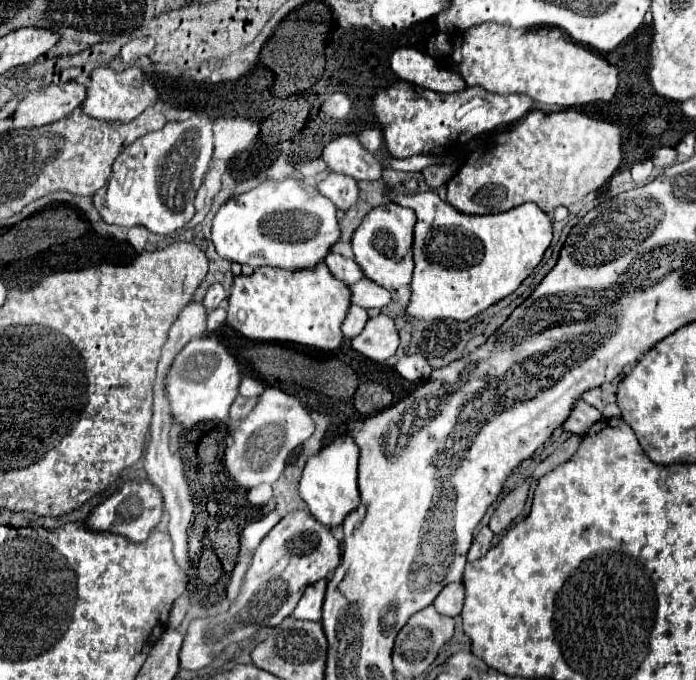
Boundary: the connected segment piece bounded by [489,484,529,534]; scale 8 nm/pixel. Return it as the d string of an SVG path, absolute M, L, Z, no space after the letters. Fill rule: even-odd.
M521 484L517 488L513 488L501 502L499 506L495 508L491 520L489 520L489 528L495 532L495 534L501 534L521 512L523 512L523 506L525 506L525 500L527 500L527 484Z

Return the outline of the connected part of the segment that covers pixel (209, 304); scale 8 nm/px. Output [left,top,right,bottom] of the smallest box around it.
[203,284,227,312]

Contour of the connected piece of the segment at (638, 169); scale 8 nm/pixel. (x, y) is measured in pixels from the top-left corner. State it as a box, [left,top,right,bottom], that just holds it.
[631,160,653,184]

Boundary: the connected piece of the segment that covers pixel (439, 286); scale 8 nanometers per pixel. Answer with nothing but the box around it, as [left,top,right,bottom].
[383,184,553,320]

